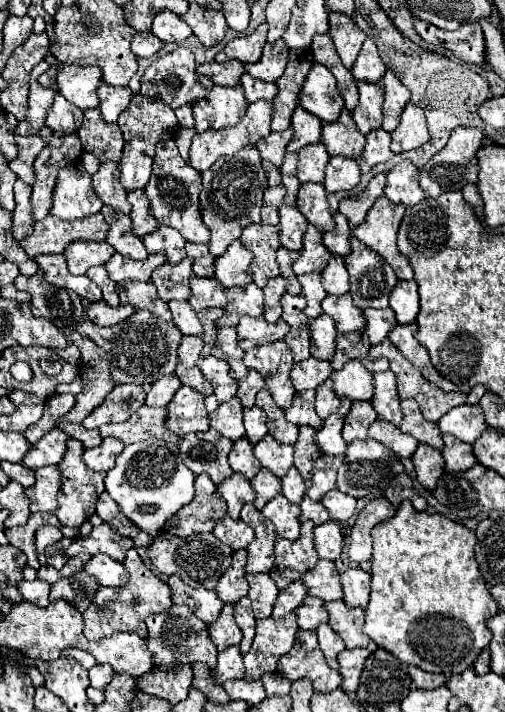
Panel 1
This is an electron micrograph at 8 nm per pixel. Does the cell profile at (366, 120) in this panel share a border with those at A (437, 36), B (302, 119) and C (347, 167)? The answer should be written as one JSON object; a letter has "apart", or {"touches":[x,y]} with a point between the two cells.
{"A":"apart","B":"apart","C":"apart"}

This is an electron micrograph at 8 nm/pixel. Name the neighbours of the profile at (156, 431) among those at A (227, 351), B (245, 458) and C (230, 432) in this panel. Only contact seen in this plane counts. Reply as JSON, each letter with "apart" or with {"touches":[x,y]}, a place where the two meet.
{"A":"apart","B":"apart","C":"apart"}

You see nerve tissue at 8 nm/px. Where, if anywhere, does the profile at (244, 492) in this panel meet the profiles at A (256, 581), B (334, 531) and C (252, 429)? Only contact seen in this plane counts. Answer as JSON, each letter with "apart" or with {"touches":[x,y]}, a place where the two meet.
{"A":"apart","B":"apart","C":"apart"}

